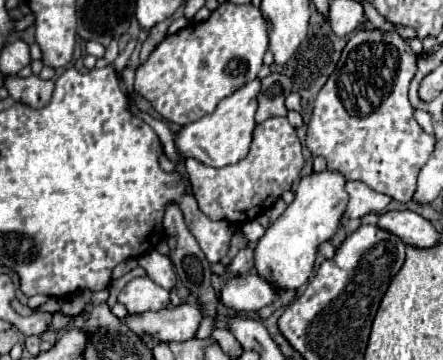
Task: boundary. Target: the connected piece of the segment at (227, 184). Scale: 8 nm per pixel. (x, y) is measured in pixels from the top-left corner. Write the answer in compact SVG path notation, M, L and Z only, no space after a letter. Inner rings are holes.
M268 118L258 124L248 156L236 164L212 168L196 158L186 158L186 172L200 210L212 220L228 218L236 226L242 226L268 210L284 190L290 190L292 182L300 176L302 166L304 158L300 152L300 140L288 118Z

